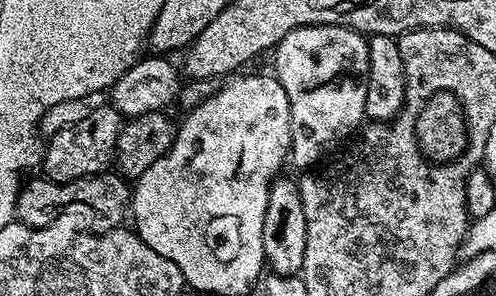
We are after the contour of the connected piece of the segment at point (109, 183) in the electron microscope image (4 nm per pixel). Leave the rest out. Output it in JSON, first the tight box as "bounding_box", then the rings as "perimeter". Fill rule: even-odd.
{"bounding_box":[16,170,130,228],"perimeter":[[[105,170],[99,176],[87,176],[74,182],[54,182],[47,176],[37,175],[37,180],[23,181],[20,193],[16,199],[16,220],[25,224],[27,228],[45,228],[52,223],[54,214],[59,208],[68,208],[71,204],[85,204],[96,212],[105,212],[112,222],[120,222],[125,219],[130,208],[130,184],[123,175],[115,171]]]}

